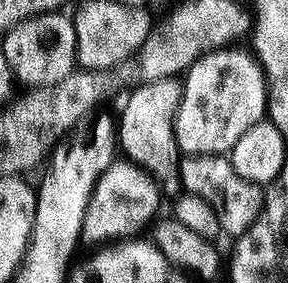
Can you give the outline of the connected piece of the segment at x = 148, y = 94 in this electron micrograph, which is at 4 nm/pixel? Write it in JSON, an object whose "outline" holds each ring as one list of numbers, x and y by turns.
{"outline":[[167,78,167,79,159,79,159,80,151,80,149,83,144,83,139,87,135,87,128,92,127,98,129,100,125,103,125,108,121,111,121,139,119,135,119,147,121,147,126,156,132,162,142,165,145,167,147,171,153,176,154,179,160,181,163,184,164,190,166,192,173,191,176,192,179,187,179,148,177,145,177,110,179,109,179,105,181,104,181,88,182,84,178,82,176,78]]}

